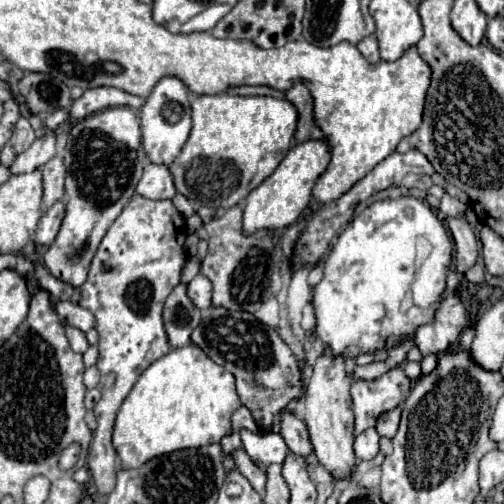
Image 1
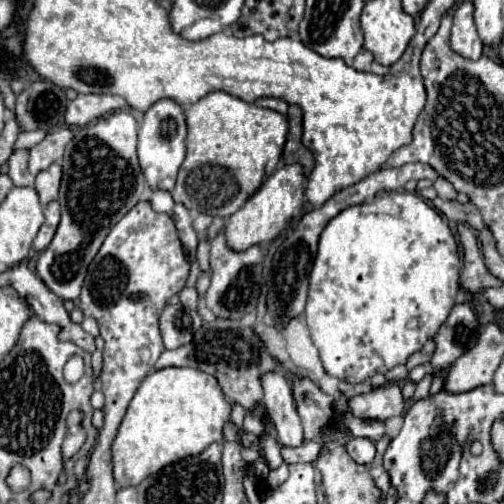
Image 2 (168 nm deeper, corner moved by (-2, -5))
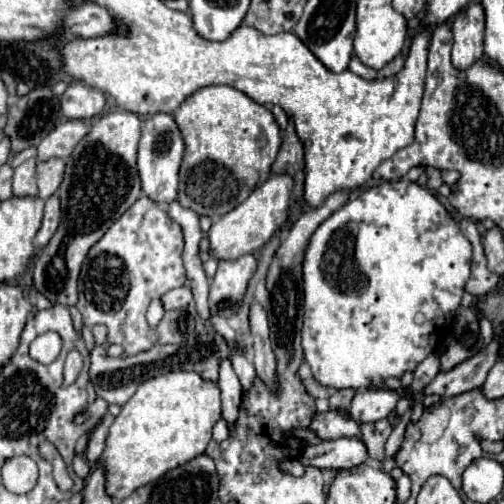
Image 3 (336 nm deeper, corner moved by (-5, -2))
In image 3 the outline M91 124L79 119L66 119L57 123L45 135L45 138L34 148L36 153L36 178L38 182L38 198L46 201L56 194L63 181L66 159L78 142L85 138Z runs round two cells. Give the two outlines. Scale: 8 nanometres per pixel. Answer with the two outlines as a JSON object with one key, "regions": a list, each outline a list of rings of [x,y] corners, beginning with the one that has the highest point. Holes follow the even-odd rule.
{"regions":[[[[79,119],[61,120],[34,148],[35,152],[39,151],[39,154],[36,153],[37,160],[69,159],[74,147],[89,133],[90,127],[89,122]]],[[[61,158],[36,161],[36,178],[38,182],[38,198],[46,201],[56,194],[63,181],[66,161]]]]}

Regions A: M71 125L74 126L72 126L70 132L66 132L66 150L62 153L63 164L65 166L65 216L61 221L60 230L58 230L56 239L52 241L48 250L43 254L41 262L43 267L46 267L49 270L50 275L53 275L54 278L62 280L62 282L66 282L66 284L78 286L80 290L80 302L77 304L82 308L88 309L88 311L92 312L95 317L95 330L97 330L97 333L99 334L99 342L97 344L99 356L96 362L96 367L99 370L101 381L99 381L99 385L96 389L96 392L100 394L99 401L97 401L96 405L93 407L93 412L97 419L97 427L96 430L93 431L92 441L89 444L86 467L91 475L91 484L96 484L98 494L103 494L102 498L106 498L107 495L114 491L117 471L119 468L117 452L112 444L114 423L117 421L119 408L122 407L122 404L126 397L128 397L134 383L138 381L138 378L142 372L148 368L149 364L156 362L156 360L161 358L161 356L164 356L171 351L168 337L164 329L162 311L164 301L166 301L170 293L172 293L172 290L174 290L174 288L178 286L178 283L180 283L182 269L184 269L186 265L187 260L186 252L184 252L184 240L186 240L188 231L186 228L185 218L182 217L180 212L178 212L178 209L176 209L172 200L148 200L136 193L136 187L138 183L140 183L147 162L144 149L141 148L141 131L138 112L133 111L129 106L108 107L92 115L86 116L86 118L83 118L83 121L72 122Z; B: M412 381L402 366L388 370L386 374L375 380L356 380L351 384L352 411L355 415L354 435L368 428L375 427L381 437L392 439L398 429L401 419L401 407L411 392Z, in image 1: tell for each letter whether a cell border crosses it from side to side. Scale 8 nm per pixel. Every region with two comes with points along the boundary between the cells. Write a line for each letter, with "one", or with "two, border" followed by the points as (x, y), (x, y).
A: two, border (135, 192), (107, 228), (91, 259), (86, 279), (78, 286)
B: two, border (400, 407), (395, 407), (382, 414), (375, 421), (375, 426)

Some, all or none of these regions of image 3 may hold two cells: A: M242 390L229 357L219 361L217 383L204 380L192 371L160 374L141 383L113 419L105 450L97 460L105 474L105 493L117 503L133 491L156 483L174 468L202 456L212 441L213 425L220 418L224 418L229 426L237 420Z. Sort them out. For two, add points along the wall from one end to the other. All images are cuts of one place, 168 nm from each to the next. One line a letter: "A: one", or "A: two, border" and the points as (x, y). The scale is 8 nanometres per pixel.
A: two, border (216, 383), (219, 390), (222, 417)

